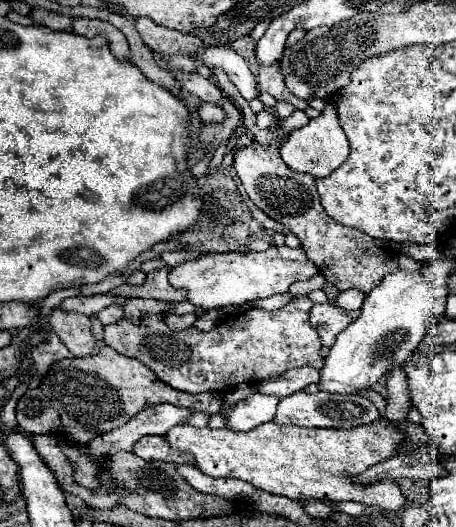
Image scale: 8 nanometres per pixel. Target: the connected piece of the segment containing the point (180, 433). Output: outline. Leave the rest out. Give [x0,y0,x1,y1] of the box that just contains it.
[164,417,406,511]

